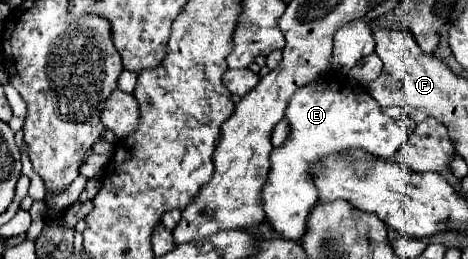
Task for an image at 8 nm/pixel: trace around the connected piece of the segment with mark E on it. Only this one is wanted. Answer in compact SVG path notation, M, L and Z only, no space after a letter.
M340 77L340 83L328 83L328 89L320 89L318 83L310 83L304 89L296 91L288 109L286 109L286 119L290 121L292 133L290 133L290 139L286 141L284 147L278 147L272 151L272 157L270 157L272 169L270 169L268 181L266 181L264 191L262 191L266 219L272 225L272 229L286 239L298 239L304 233L304 223L306 223L308 211L314 203L318 203L318 193L316 193L316 187L312 185L312 177L310 177L310 167L314 167L316 161L320 161L328 153L348 155L354 149L362 149L374 157L388 159L408 139L406 131L394 119L382 115L380 105L376 105L376 101L370 97L370 93L364 87L350 85L346 81L346 77Z

